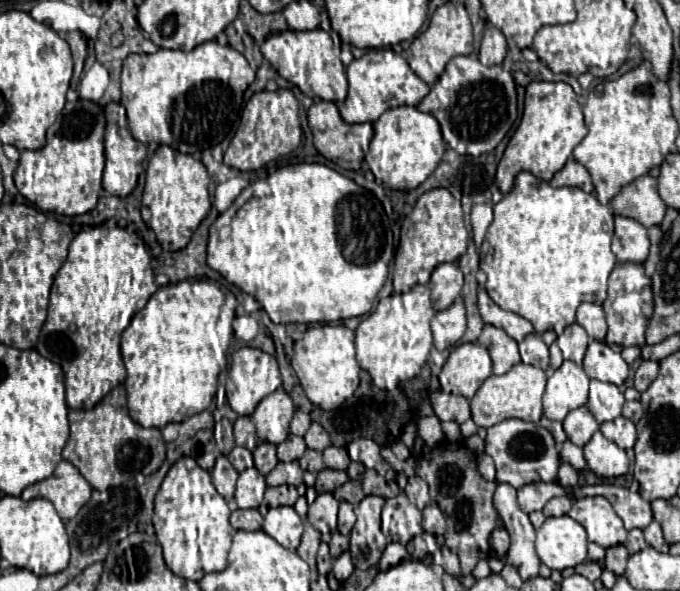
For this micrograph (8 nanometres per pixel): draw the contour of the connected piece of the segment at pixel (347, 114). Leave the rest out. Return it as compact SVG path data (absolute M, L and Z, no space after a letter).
M390 48L368 50L362 58L352 60L346 66L348 76L348 96L340 108L340 116L348 124L376 122L382 112L398 106L416 106L430 90L408 66L408 62Z

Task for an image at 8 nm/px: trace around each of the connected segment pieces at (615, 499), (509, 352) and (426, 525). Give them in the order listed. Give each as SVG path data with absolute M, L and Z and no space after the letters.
M600 484L600 486L582 486L582 488L574 488L572 494L576 498L582 496L604 496L612 508L616 510L616 514L622 518L624 528L632 530L632 528L646 528L652 522L652 510L650 510L650 502L644 500L640 494L630 492L628 488L622 486L612 486L612 484Z
M484 326L478 342L484 344L486 350L490 352L490 358L494 364L494 374L506 374L512 366L516 366L520 362L516 340L512 340L500 328Z
M434 502L430 506L426 506L422 510L422 514L424 514L424 520L422 520L424 532L434 534L434 536L442 536L446 532L446 518L444 518L442 510Z

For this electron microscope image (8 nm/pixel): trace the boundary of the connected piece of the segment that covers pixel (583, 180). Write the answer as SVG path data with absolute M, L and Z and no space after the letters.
M568 160L564 164L564 168L554 174L550 184L552 186L576 186L576 188L580 188L584 192L594 192L588 170L582 164L578 164L576 160Z

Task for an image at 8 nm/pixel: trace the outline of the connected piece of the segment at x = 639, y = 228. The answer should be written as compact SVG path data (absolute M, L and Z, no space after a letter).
M616 216L616 232L612 238L612 254L616 256L616 264L644 264L650 254L650 238L646 228L632 220Z

